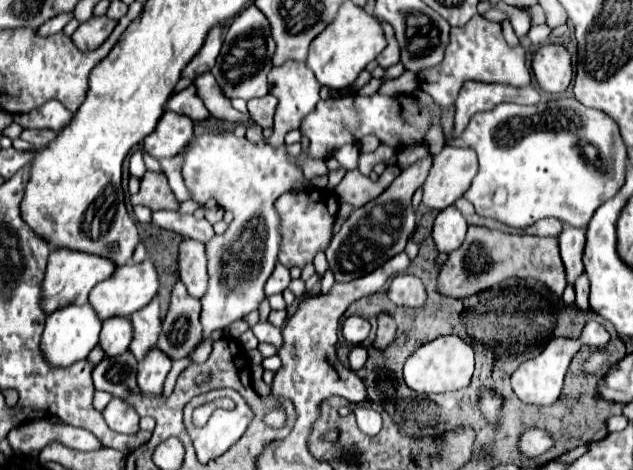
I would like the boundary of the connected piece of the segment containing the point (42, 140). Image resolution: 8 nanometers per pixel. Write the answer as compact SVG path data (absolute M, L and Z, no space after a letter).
M24 129L24 133L20 135L24 141L28 141L30 145L34 145L36 149L40 147L46 147L54 137L56 133L52 129L42 129L42 131L36 131L36 129Z

